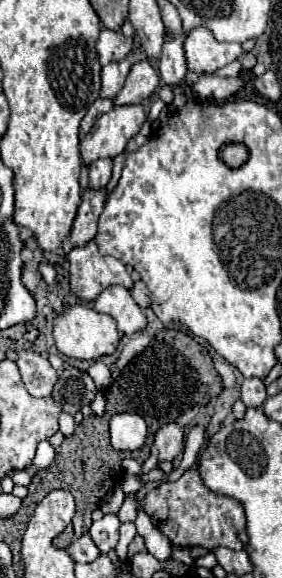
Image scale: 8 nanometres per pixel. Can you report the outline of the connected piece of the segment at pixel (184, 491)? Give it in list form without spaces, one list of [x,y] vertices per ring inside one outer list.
[[[193,464],[179,480],[163,482],[141,500],[143,510],[149,514],[153,526],[169,538],[173,546],[191,548],[219,548],[227,546],[233,550],[241,550],[243,544],[239,540],[239,532],[245,528],[245,512],[241,502],[235,498],[225,498],[221,494],[213,494],[203,482],[199,474],[199,466]]]

